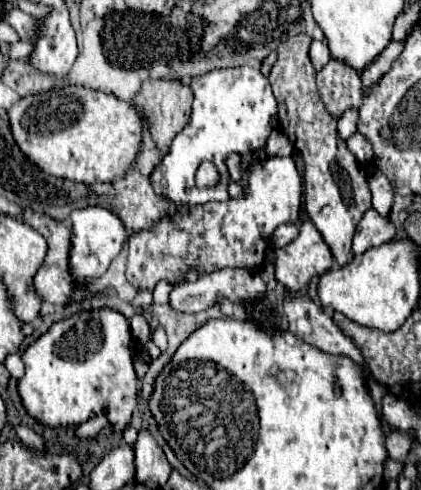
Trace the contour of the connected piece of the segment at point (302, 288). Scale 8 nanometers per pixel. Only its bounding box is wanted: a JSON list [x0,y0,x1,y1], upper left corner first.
[275,221,365,365]

